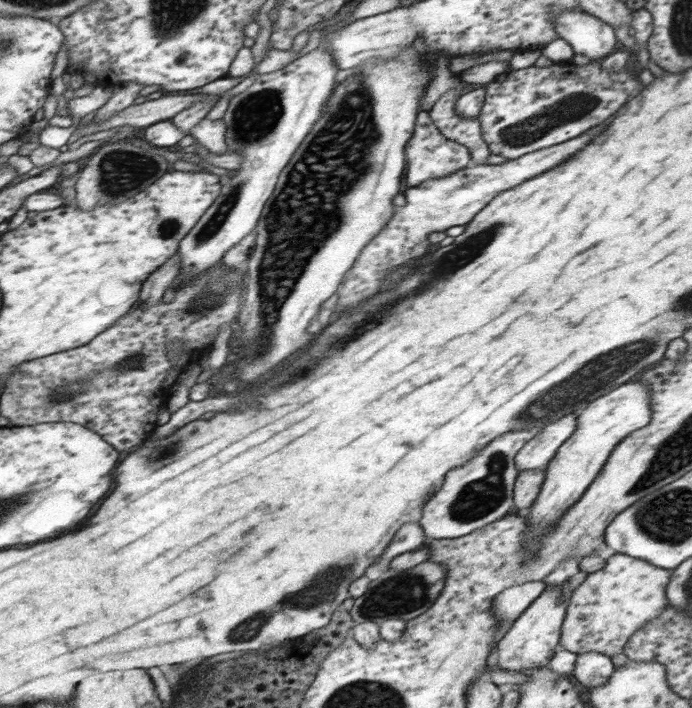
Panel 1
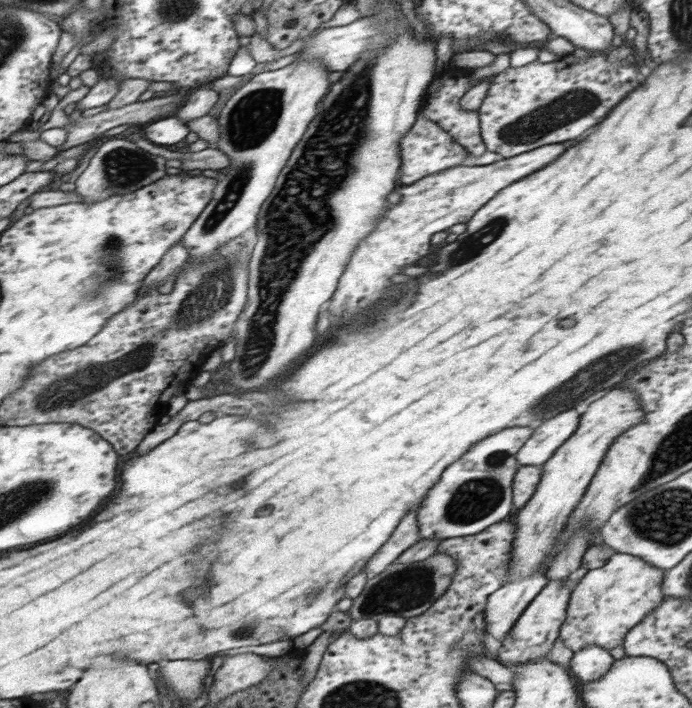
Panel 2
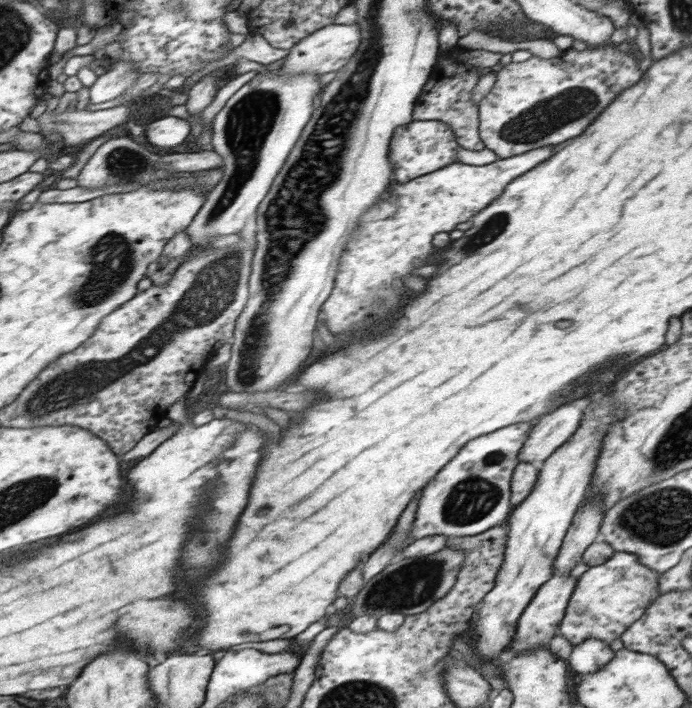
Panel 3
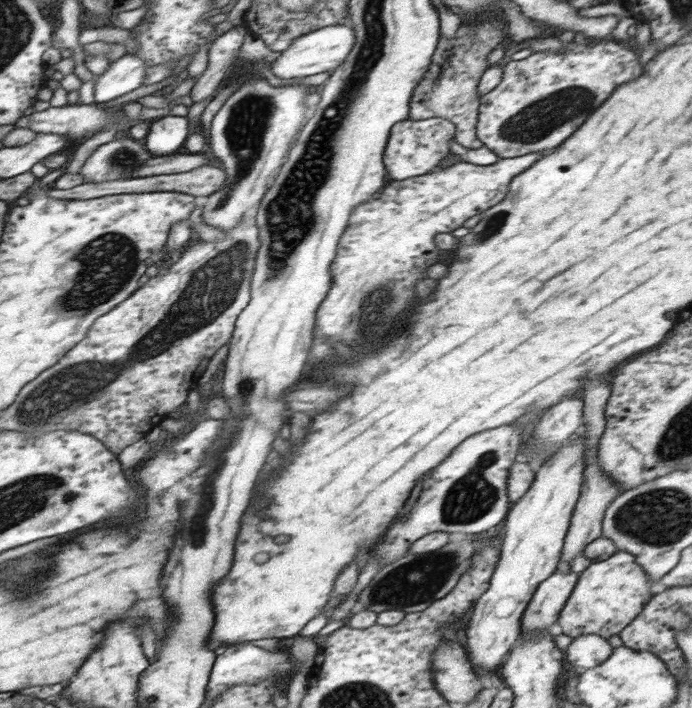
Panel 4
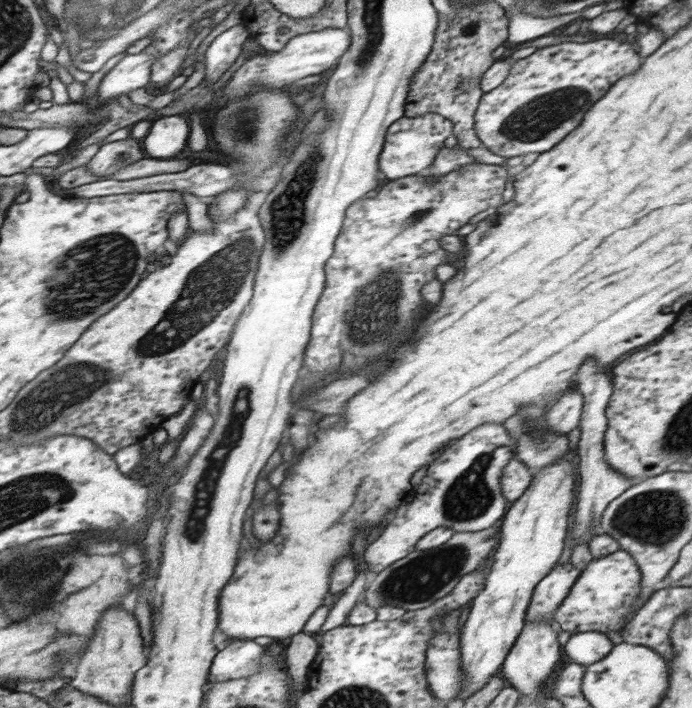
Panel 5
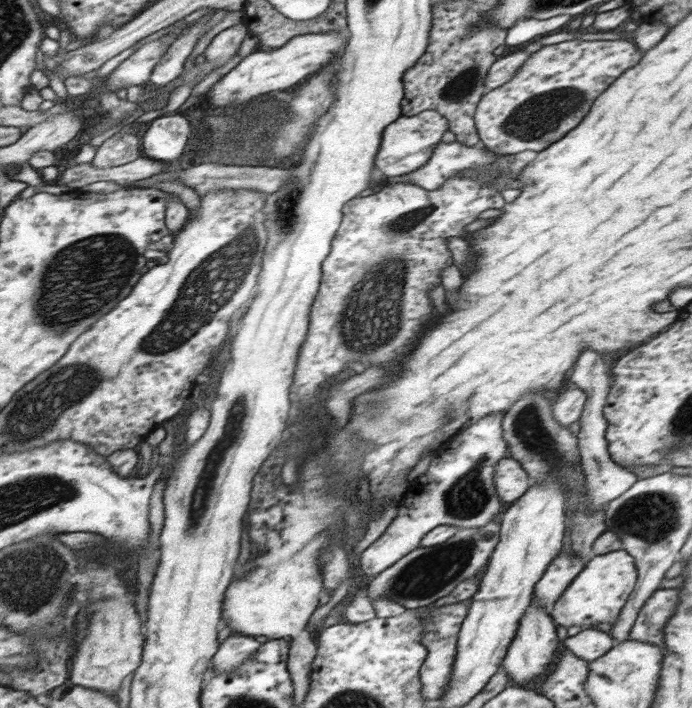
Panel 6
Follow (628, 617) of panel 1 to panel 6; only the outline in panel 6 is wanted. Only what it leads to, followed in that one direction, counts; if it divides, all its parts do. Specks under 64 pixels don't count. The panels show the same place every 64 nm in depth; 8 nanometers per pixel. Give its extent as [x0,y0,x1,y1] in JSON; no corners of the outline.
[549,548,638,630]

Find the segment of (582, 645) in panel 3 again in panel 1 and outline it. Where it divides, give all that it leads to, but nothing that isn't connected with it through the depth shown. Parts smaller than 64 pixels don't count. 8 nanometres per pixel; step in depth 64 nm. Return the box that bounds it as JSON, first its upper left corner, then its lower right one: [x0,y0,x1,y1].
[574,651,614,688]

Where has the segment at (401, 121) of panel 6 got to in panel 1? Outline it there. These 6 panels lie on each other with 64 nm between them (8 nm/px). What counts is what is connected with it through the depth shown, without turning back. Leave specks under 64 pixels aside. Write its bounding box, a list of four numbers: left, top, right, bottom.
[404,110,471,187]

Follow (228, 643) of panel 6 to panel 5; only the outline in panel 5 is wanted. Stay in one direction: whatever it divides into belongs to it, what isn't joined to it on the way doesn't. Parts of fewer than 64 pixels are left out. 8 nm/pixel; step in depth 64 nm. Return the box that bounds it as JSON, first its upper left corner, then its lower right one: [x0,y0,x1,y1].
[209,640,266,682]

